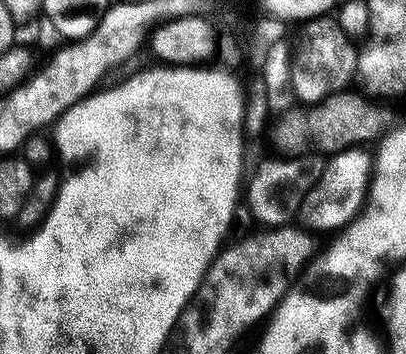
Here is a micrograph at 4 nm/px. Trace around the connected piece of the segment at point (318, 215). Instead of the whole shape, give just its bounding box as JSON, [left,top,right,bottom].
[297,148,373,232]

